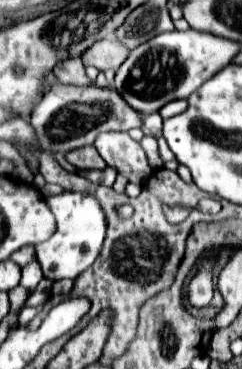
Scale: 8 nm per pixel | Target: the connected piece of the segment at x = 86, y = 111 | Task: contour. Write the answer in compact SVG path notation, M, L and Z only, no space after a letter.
M58 83L32 109L32 127L44 149L66 153L92 145L102 131L130 131L132 127L142 127L142 113L132 109L114 87L98 87L94 83L84 87Z

